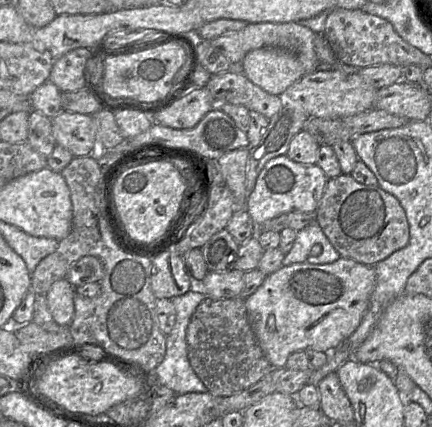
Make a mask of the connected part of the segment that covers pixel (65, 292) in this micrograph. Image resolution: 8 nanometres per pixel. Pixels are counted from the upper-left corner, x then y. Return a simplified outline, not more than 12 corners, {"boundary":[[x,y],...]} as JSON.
{"boundary":[[66,278],[46,293],[54,321],[69,326],[74,317],[75,287]]}

